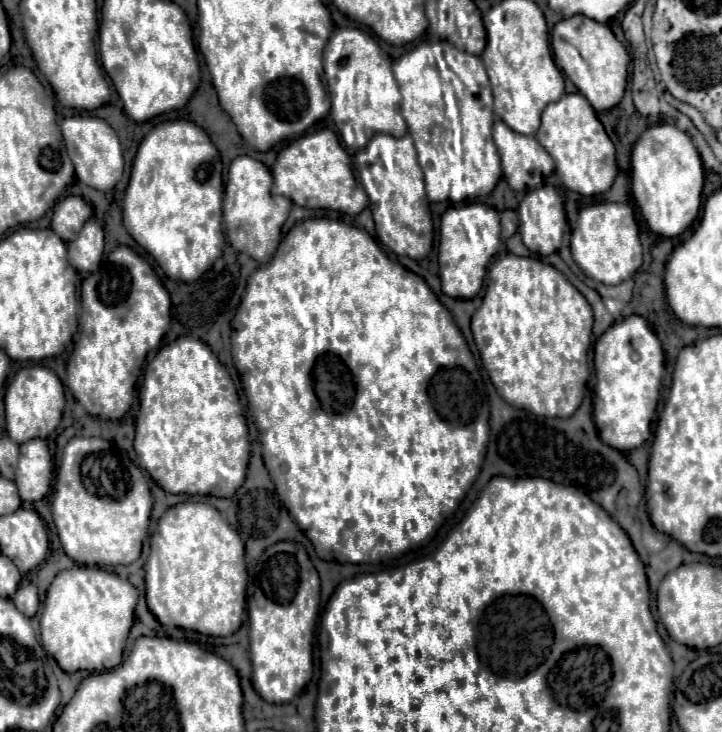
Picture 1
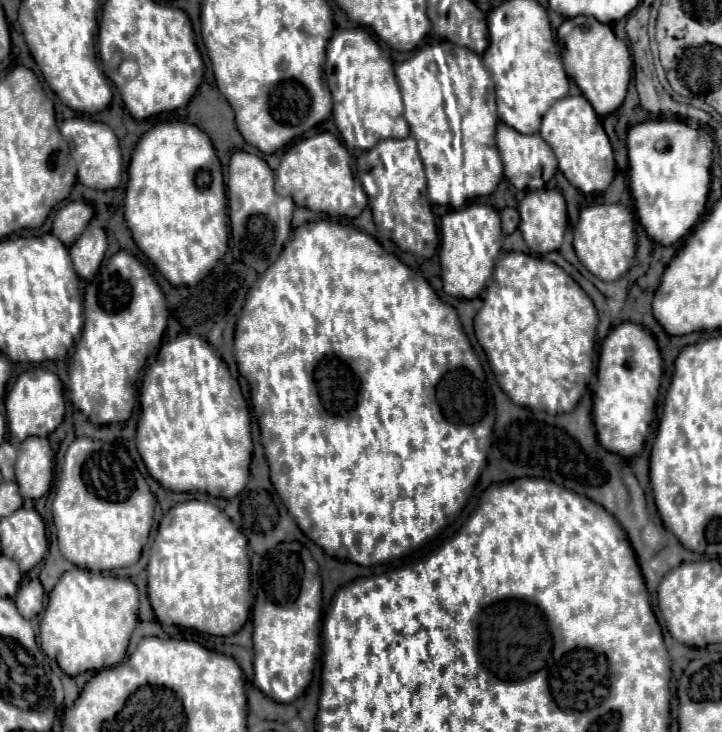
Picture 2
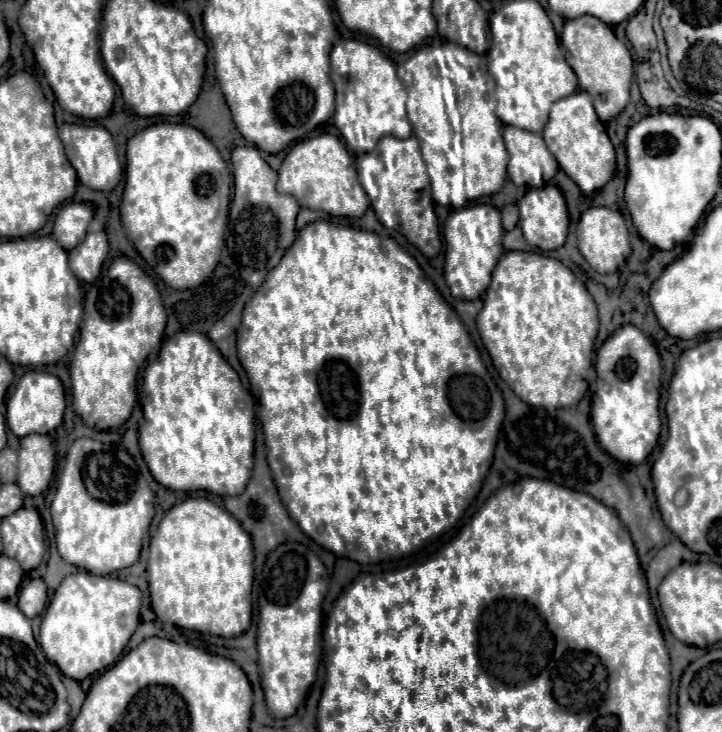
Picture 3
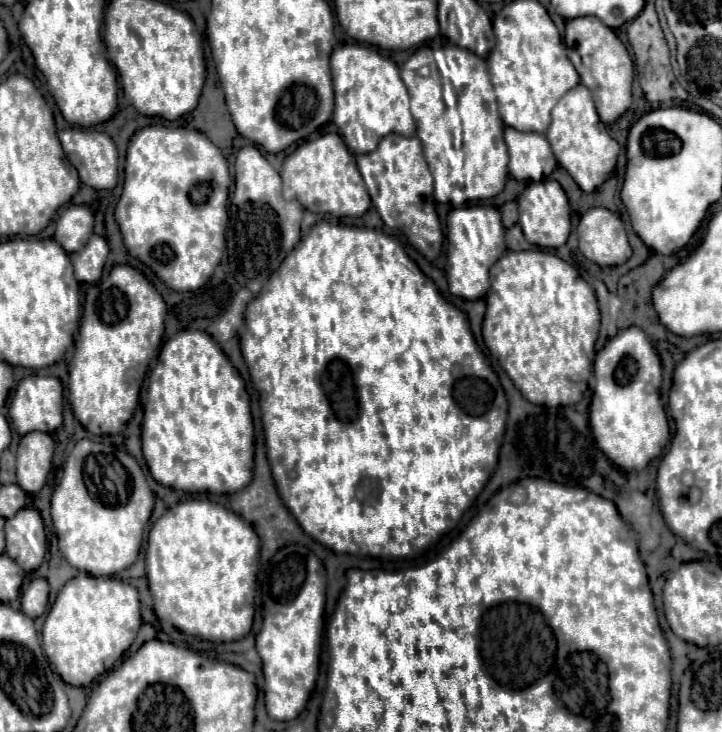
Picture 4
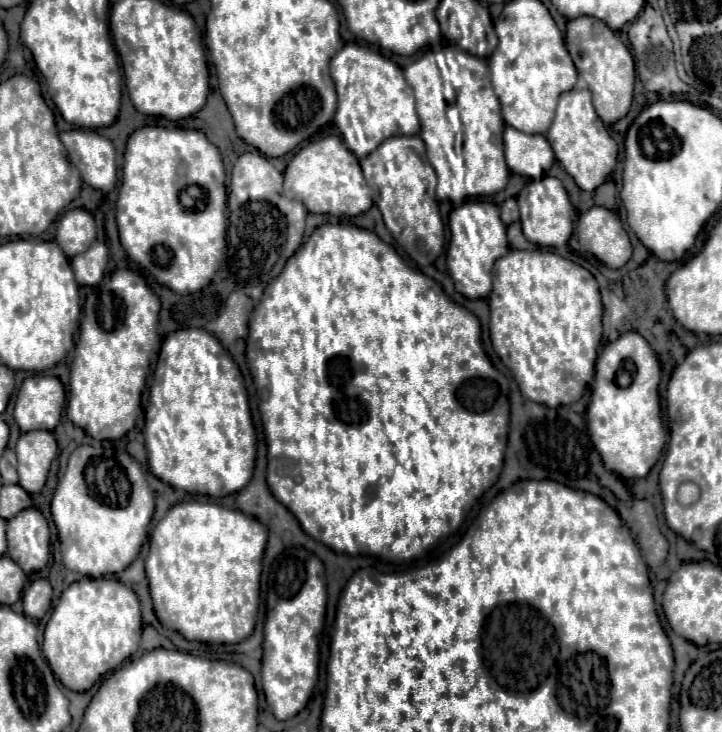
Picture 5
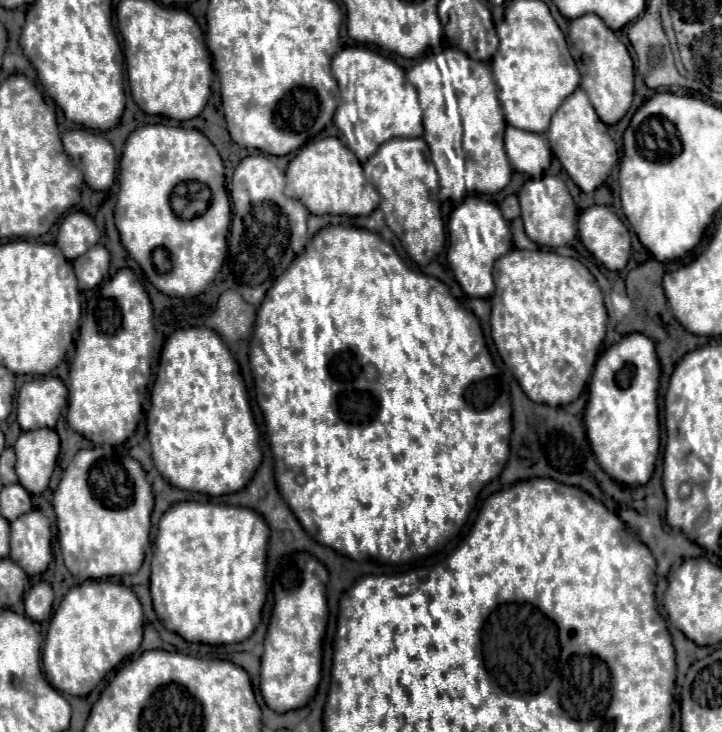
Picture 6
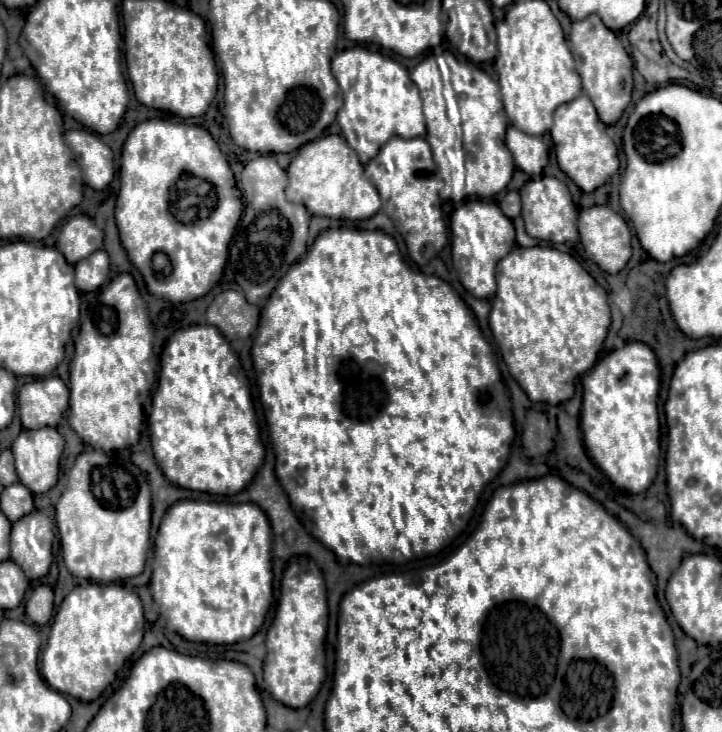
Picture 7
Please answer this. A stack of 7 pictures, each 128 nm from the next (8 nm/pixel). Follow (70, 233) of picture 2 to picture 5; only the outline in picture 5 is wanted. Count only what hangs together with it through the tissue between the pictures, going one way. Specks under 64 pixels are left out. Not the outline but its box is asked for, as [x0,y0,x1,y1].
[56,208,96,258]

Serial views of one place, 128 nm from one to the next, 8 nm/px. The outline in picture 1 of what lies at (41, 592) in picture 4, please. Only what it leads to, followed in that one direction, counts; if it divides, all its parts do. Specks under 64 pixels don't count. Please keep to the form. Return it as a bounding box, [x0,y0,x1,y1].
[12,582,40,618]

